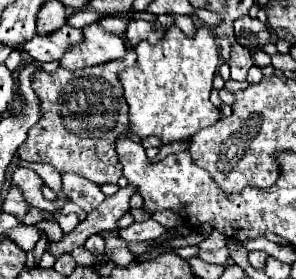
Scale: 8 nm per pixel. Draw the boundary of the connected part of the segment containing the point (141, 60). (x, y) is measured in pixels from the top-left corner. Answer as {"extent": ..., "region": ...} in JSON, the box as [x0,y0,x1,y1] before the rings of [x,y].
{"extent":[120,25,220,145],"region":[[[170,25],[170,27],[166,27],[160,43],[152,45],[148,41],[142,41],[134,51],[138,55],[136,63],[132,67],[126,67],[124,71],[120,71],[124,97],[130,107],[132,135],[136,135],[140,139],[148,137],[148,135],[156,135],[166,145],[166,143],[180,141],[180,139],[190,139],[200,129],[210,127],[218,121],[220,111],[210,103],[210,91],[212,91],[212,79],[220,65],[220,53],[218,53],[214,31],[210,27],[196,27],[196,33],[192,37],[188,37],[176,25]]]}

